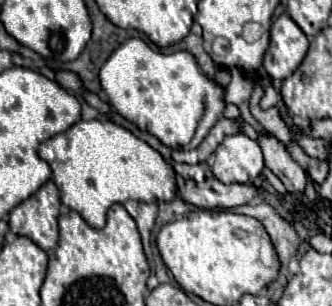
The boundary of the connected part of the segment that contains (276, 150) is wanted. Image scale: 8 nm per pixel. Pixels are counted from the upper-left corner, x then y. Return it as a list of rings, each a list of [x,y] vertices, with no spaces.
[[[271,132],[259,134],[259,146],[265,154],[265,166],[285,184],[289,194],[303,194],[307,186],[305,170],[293,160],[281,140],[277,140]]]

